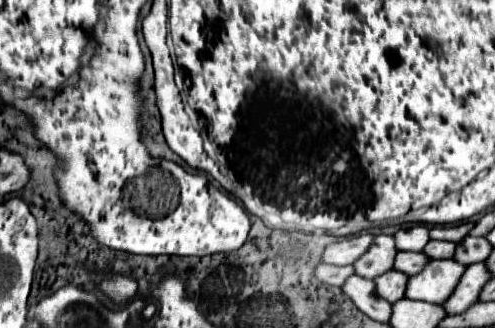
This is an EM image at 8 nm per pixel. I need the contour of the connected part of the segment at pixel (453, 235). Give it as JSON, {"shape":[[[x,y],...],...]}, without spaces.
{"shape":[[[467,221],[467,223],[461,223],[461,225],[451,225],[451,227],[431,227],[429,229],[429,237],[431,239],[439,239],[439,241],[461,241],[469,229],[473,227],[473,221]]]}

